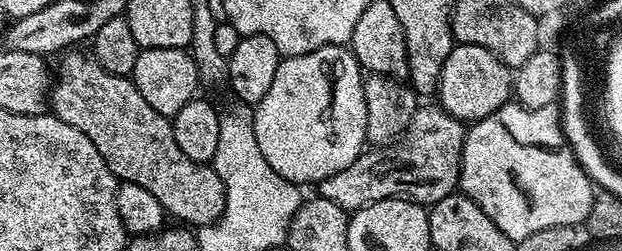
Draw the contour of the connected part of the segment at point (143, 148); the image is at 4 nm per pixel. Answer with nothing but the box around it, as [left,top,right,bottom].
[48,52,225,228]

